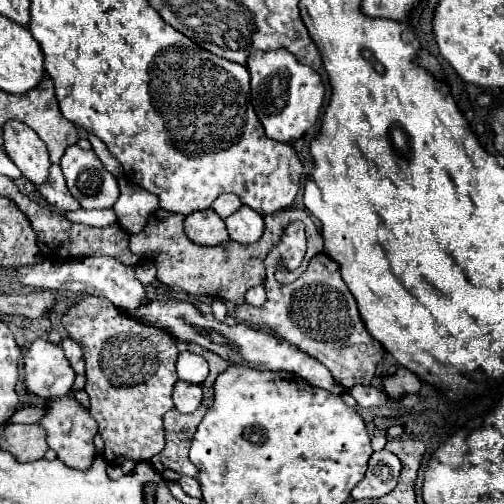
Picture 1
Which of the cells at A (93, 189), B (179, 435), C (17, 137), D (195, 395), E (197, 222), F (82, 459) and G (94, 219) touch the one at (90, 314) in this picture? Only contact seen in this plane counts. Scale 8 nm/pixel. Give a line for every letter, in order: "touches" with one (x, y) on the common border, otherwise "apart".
A: apart
B: touches (163, 435)
C: apart
D: touches (172, 393)
E: apart
F: touches (94, 418)
G: apart

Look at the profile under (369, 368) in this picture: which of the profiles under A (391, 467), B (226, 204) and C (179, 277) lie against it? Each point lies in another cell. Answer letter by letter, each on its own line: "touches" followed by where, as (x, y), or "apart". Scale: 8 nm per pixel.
A: apart
B: apart
C: touches (315, 255)

